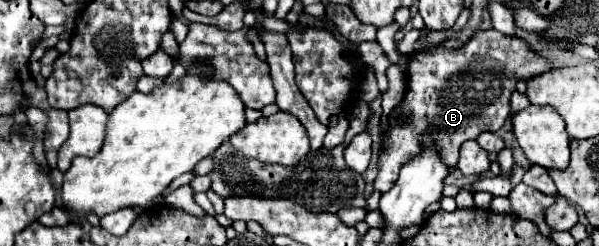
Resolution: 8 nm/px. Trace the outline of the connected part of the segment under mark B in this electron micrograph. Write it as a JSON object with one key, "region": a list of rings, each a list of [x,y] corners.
{"region":[[[496,29],[476,31],[460,49],[446,49],[444,43],[438,43],[410,55],[404,73],[404,99],[392,109],[392,113],[402,113],[402,125],[390,127],[382,137],[374,191],[386,193],[394,185],[398,169],[422,153],[420,141],[424,135],[434,139],[442,163],[454,171],[464,141],[476,139],[484,131],[498,131],[510,117],[510,95],[516,89],[516,81],[508,83],[504,77],[500,81],[500,71],[512,75],[512,79],[526,79],[530,73],[544,73],[550,67],[552,61],[532,51],[524,39],[504,35]]]}

